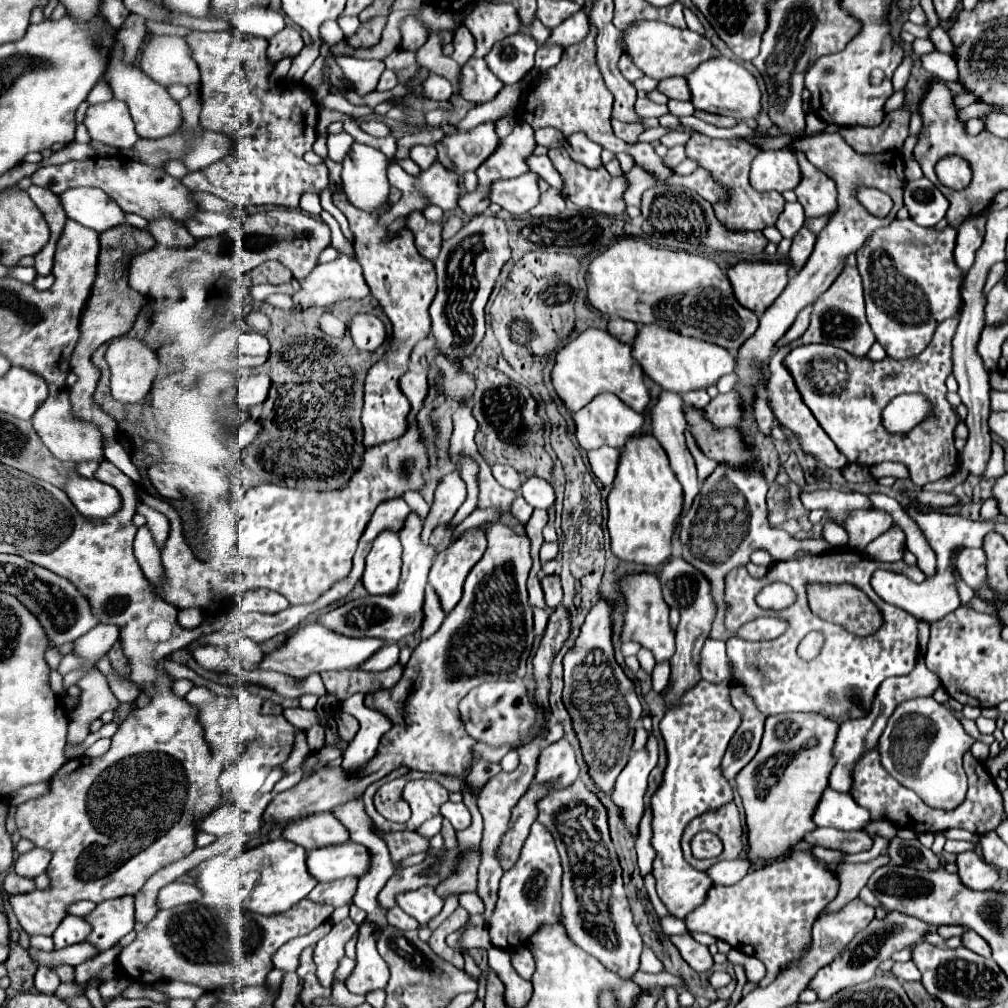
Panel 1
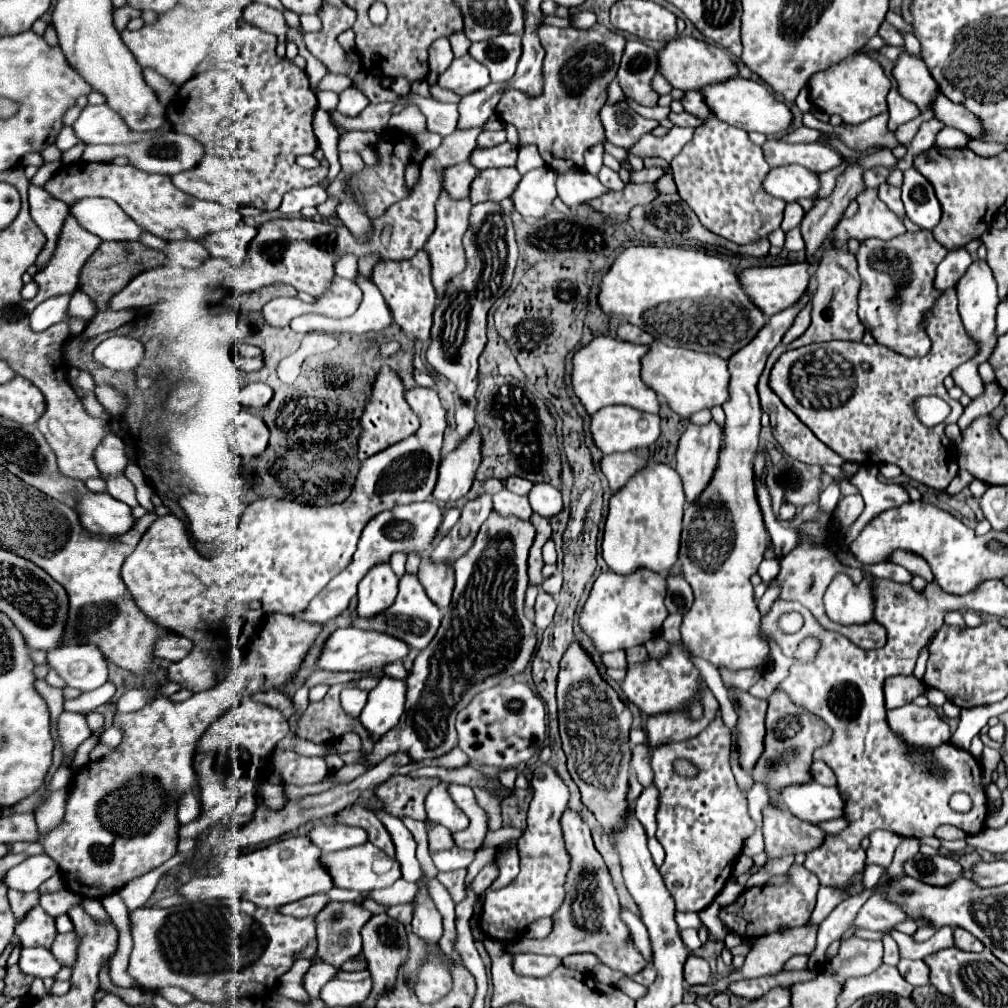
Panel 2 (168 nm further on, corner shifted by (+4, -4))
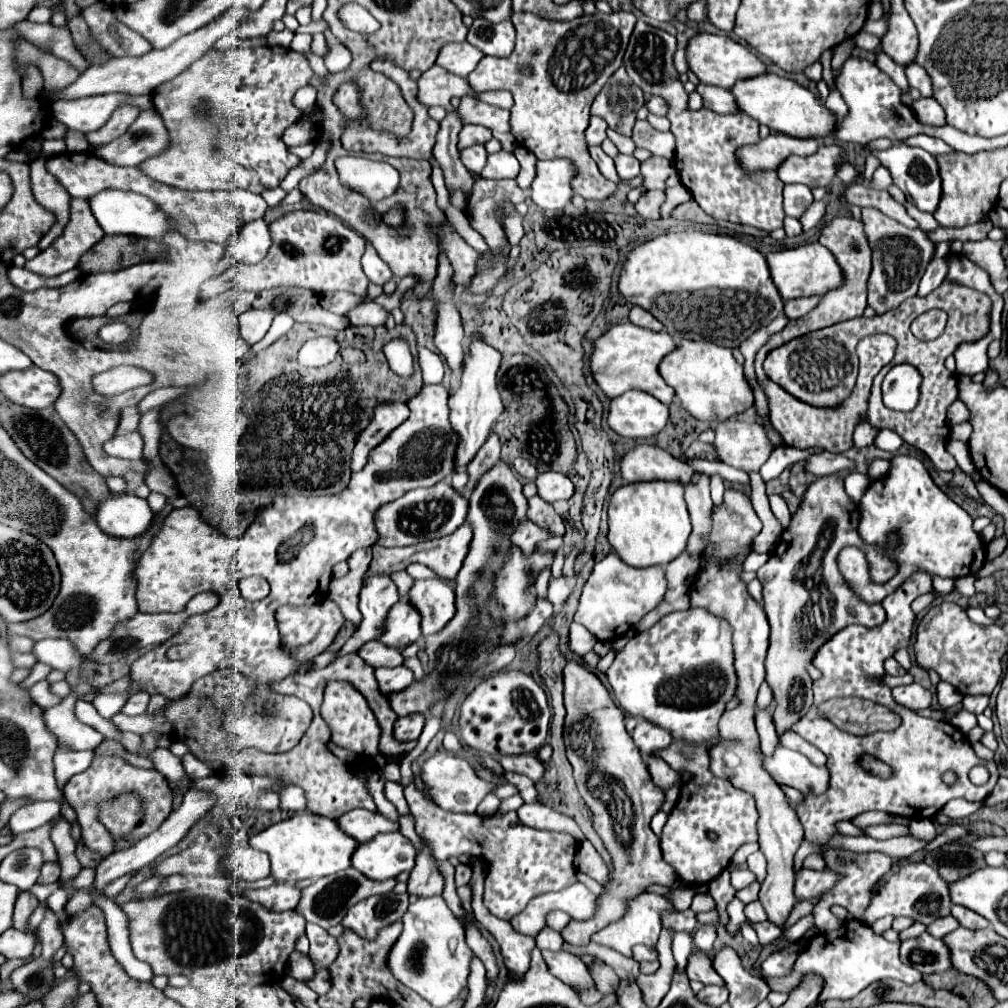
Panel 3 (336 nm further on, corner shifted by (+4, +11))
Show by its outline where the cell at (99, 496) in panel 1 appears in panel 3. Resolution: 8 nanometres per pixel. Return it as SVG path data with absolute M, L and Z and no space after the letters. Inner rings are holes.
M131 493L127 495L111 495L103 499L97 507L97 523L99 527L119 539L135 539L141 537L153 519L153 511L145 499L139 499Z

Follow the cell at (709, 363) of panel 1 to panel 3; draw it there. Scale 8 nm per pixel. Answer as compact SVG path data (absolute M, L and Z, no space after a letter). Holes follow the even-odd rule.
M681 341L679 349L661 361L659 371L675 389L683 409L699 421L723 423L753 405L753 391L743 375L743 365L735 361L729 349L711 341Z

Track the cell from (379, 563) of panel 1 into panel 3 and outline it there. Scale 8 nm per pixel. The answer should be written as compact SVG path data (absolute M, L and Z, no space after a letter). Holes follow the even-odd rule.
M387 575L369 577L363 583L363 589L359 595L359 609L363 613L363 621L361 621L357 633L345 645L349 645L351 651L355 653L359 645L379 639L385 631L385 627L383 627L385 617L397 601L399 601L399 593L397 593L397 587L393 585L391 577L387 577Z

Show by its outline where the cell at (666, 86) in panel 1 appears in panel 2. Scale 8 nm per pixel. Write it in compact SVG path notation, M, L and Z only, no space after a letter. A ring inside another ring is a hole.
M687 92L681 102L683 102L683 108L687 112L691 112L693 116L697 116L697 118L703 118L705 120L711 114L709 108L707 108L707 104L705 104L705 100L703 100L703 94L701 92Z

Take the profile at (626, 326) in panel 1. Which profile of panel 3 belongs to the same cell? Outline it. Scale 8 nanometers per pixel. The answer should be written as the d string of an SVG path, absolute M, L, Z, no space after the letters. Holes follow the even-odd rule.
M633 307L629 319L631 319L631 323L635 323L639 327L645 327L645 329L651 329L651 331L663 331L663 325L651 313L647 313L641 307Z

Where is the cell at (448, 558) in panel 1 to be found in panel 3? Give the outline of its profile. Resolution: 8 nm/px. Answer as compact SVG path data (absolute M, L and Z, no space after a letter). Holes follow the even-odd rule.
M491 431L491 435L487 437L485 445L477 451L477 455L473 457L473 461L469 461L469 465L467 465L469 483L467 483L467 487L465 487L461 493L465 493L465 495L469 497L469 493L473 491L473 487L477 485L479 477L481 477L487 469L491 469L491 467L493 467L493 463L497 463L499 453L501 453L499 437L497 437L497 433L495 433L495 431Z

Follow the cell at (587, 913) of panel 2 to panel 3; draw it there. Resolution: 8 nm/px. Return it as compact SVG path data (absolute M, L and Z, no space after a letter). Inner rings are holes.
M637 945L635 949L633 949L633 959L635 961L655 961L657 959L657 951L655 949L649 949L649 947L645 947L645 945Z

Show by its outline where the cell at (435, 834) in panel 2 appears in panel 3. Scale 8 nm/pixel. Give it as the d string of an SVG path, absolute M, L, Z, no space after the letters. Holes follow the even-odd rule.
M413 783L405 787L405 799L409 811L415 817L417 833L425 837L425 841L433 849L433 855L439 861L459 857L459 853L467 853L471 857L475 857L475 853L481 853L481 857L489 865L483 903L495 917L503 921L511 921L515 915L519 915L535 895L547 891L561 891L577 883L573 865L577 841L567 833L531 829L519 821L515 811L491 817L481 817L477 813L475 815L449 813L437 805L429 805L429 801L425 801L421 791L413 787Z

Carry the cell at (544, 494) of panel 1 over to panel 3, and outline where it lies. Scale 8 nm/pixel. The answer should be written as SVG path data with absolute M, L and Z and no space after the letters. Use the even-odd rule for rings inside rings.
M547 471L541 473L537 477L537 487L539 487L539 495L547 501L547 503L555 503L559 499L567 501L571 499L571 495L575 493L575 485L573 481L557 471Z

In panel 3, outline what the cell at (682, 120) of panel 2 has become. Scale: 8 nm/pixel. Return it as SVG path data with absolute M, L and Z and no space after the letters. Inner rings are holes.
M649 97L647 101L645 101L645 107L649 109L649 113L653 113L653 115L665 115L667 113L667 103L661 99L661 97Z

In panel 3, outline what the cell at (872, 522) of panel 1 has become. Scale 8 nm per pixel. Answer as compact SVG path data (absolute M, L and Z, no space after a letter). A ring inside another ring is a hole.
M897 455L891 459L891 471L883 477L873 481L865 495L861 497L861 525L859 525L859 535L865 543L877 543L881 545L885 541L885 537L899 529L899 535L903 539L903 543L899 545L899 549L895 551L895 559L899 563L899 573L889 579L887 583L875 583L869 575L869 565L861 565L865 561L865 557L861 557L861 551L853 551L853 547L847 547L841 551L839 555L839 569L845 577L845 581L849 581L849 585L853 587L853 591L869 603L881 603L889 593L893 593L897 587L901 587L913 573L929 573L929 575L937 575L937 577L965 577L965 575L975 575L985 561L985 545L981 541L981 537L973 531L971 527L973 519L967 511L963 511L955 501L951 501L931 479L929 471L923 467L923 463L915 457L909 455Z

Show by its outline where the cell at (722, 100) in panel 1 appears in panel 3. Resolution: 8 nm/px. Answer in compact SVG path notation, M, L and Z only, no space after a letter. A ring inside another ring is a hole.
M765 73L747 81L739 81L731 89L731 93L735 95L735 101L743 113L757 119L761 125L767 125L773 131L787 133L789 137L797 139L825 139L835 135L839 123L835 113L829 113L829 109L825 109L825 103L819 97L815 97L807 87L801 87L793 79Z

